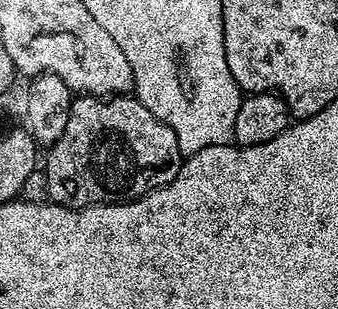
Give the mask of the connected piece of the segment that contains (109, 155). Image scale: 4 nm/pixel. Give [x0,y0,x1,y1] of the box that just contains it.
[43,95,182,209]

